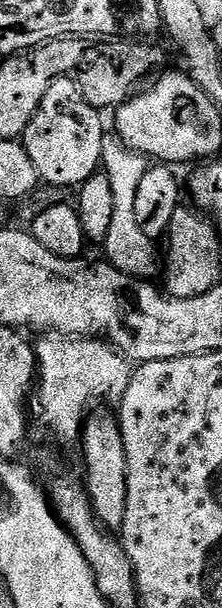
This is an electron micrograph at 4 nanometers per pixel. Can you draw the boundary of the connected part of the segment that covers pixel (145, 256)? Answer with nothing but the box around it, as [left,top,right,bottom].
[103,135,157,279]

